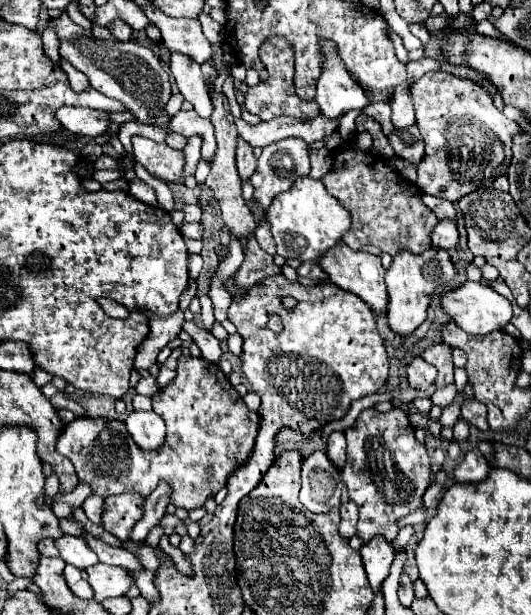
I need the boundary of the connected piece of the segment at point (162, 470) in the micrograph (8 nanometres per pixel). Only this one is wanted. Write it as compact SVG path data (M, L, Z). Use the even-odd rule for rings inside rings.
M182 355L178 359L176 377L156 397L152 397L152 407L166 423L166 439L162 449L142 451L140 447L132 449L130 445L126 449L124 435L120 435L120 441L110 439L106 419L78 417L66 425L58 439L56 451L72 461L78 479L88 483L92 493L98 497L128 491L148 497L160 479L164 479L172 487L172 505L186 511L204 507L206 499L226 487L228 475L248 461L258 435L258 413L244 405L242 397L228 383L228 377L224 379L218 365L192 355Z

